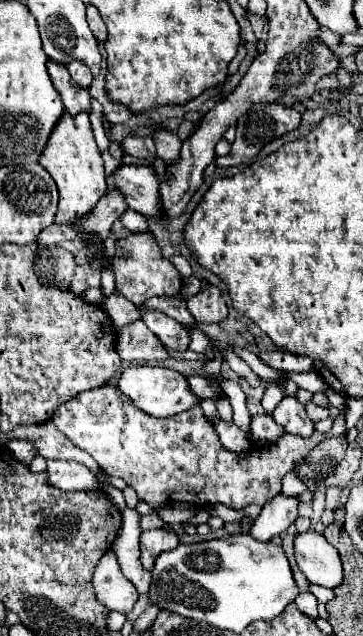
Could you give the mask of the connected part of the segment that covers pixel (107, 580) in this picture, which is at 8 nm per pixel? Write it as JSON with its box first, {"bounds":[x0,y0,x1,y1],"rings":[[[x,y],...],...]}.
{"bounds":[94,550,138,614],"rings":[[[112,550],[102,556],[94,570],[94,590],[96,598],[104,606],[124,614],[128,614],[138,600],[136,586],[122,574],[116,554]]]}

